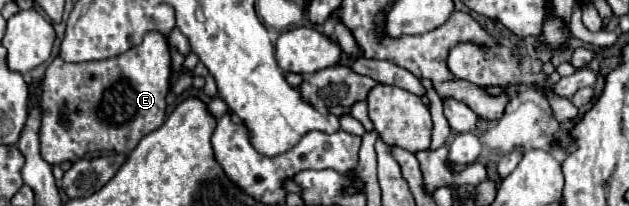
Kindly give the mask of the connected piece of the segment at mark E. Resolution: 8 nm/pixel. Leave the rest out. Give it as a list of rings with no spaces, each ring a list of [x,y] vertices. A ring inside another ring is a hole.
[[[148,32],[136,48],[128,52],[108,58],[108,60],[94,60],[94,62],[78,62],[68,64],[56,58],[44,74],[42,94],[40,94],[40,152],[48,164],[60,164],[64,160],[76,162],[84,158],[88,152],[96,150],[114,150],[120,154],[130,154],[136,144],[150,134],[152,130],[160,128],[166,118],[166,94],[170,90],[170,52],[168,42],[160,32]]]

